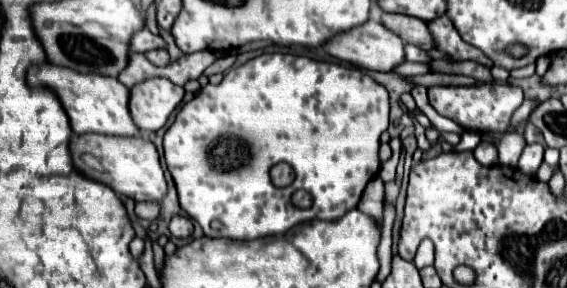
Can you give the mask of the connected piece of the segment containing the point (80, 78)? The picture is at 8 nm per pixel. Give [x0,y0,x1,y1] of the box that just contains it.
[28,61,142,137]

